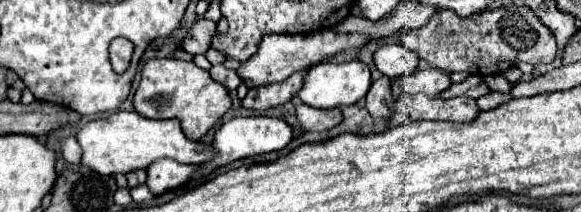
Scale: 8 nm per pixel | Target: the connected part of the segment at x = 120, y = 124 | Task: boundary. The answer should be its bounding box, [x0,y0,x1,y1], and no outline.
[76,110,214,174]

